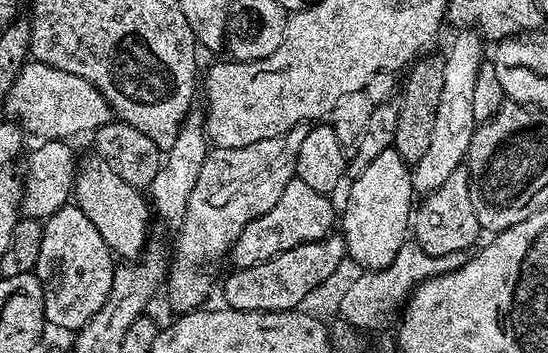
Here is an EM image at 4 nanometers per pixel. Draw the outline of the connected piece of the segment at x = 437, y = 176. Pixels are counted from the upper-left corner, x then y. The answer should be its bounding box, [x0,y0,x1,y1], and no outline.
[412,31,486,195]

